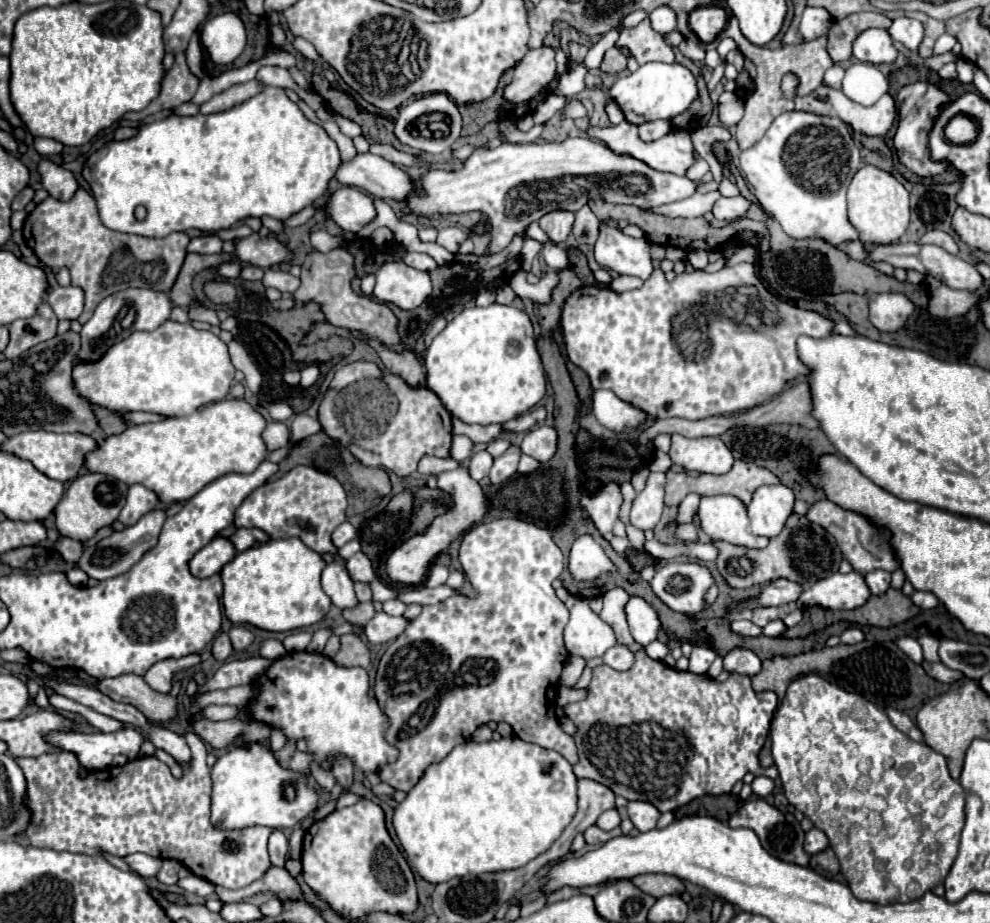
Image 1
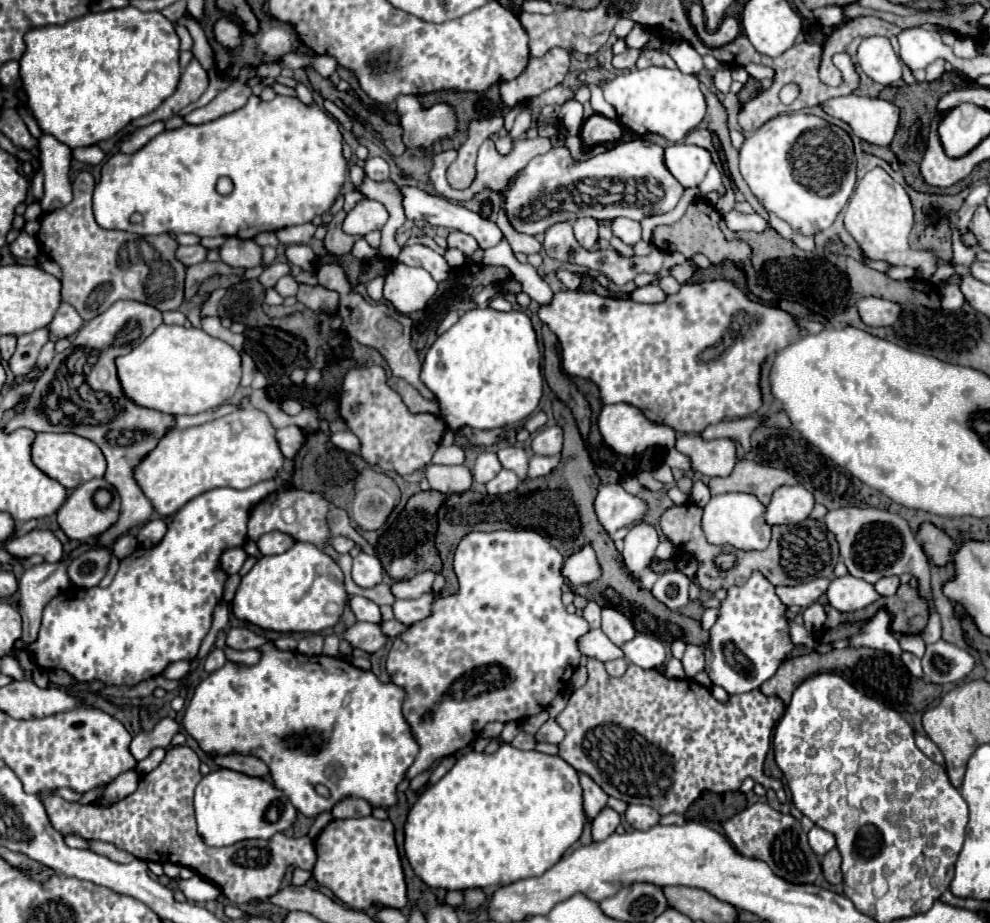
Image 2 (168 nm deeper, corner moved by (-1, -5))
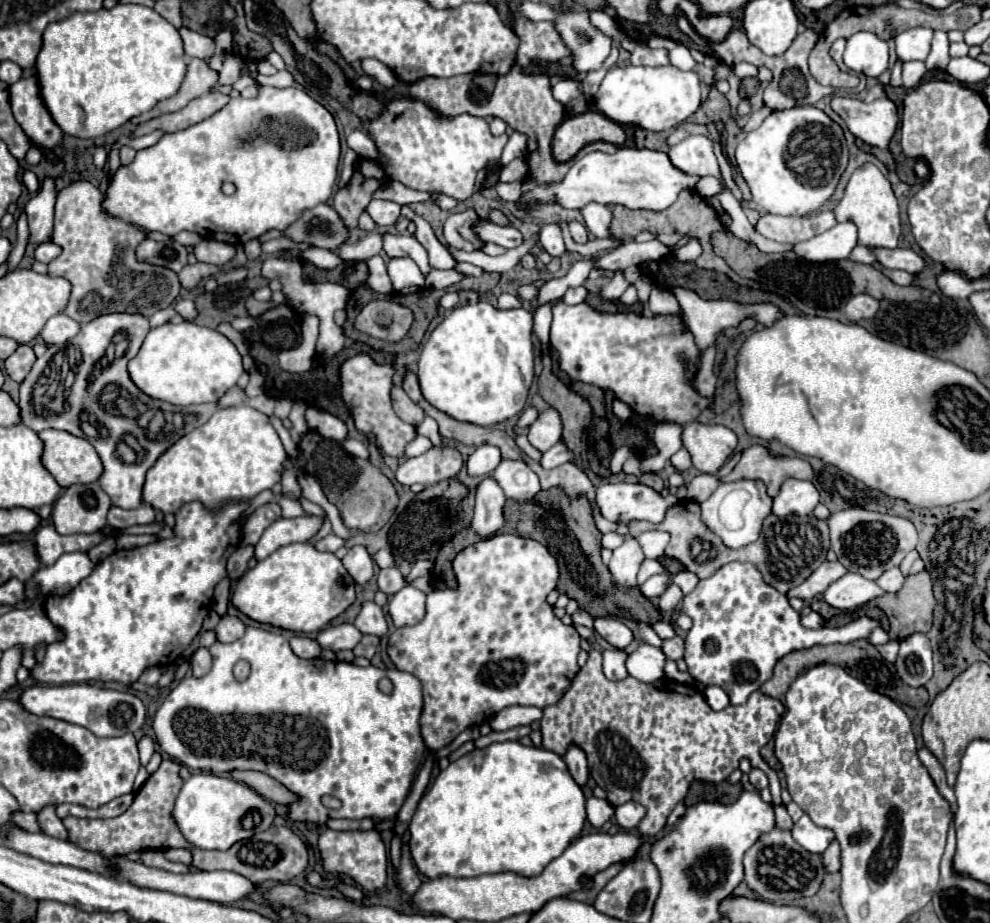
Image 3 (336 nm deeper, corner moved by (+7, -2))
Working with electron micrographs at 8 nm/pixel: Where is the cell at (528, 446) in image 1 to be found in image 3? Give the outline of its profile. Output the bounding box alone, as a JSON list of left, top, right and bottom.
[528,408,562,452]

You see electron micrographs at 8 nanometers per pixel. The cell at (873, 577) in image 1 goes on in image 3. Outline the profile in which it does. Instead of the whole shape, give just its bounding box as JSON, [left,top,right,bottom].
[876,568,904,592]

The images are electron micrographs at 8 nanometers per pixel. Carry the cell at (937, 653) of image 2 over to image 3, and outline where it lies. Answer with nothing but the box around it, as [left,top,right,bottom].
[896,634,934,686]

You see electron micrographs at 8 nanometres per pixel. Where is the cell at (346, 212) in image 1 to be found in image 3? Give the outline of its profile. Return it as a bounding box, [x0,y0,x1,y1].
[366,200,400,226]

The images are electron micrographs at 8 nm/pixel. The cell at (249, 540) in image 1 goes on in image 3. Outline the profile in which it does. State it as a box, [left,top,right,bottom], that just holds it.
[256,516,322,560]

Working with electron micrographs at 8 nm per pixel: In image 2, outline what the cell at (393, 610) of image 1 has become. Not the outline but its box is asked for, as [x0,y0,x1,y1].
[392,591,436,625]

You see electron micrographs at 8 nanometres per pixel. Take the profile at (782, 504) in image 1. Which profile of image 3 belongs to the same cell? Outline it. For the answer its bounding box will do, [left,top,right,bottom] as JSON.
[772,480,818,516]

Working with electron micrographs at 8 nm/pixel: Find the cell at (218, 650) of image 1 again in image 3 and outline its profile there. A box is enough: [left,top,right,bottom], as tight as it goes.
[190,648,212,678]

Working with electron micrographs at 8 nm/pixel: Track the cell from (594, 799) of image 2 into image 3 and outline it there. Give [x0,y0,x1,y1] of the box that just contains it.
[564,746,588,786]

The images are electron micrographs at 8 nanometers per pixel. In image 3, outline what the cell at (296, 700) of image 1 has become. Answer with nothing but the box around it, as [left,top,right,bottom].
[154,628,426,824]

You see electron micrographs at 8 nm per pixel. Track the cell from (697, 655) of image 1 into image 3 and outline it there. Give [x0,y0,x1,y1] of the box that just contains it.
[662,636,684,660]

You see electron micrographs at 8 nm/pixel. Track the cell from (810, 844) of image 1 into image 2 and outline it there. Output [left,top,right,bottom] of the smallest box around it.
[808,825,836,857]

